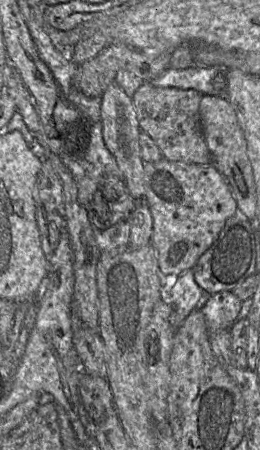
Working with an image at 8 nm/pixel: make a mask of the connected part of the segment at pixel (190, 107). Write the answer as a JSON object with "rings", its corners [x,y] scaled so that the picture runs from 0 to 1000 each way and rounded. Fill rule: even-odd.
{"rings":[[[550,184],[515,207],[508,227],[538,287],[581,304],[635,353],[762,367],[812,364],[765,256],[765,231],[781,213],[781,207],[738,198],[619,196],[577,184]]]}

